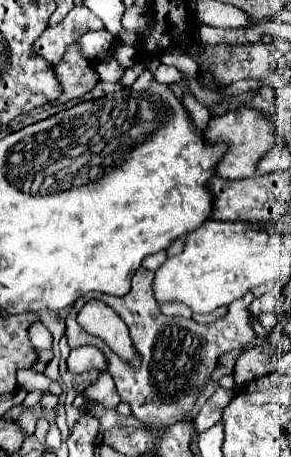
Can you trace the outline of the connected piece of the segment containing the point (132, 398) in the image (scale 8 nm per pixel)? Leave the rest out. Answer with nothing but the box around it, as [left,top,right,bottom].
[65,267,263,429]

